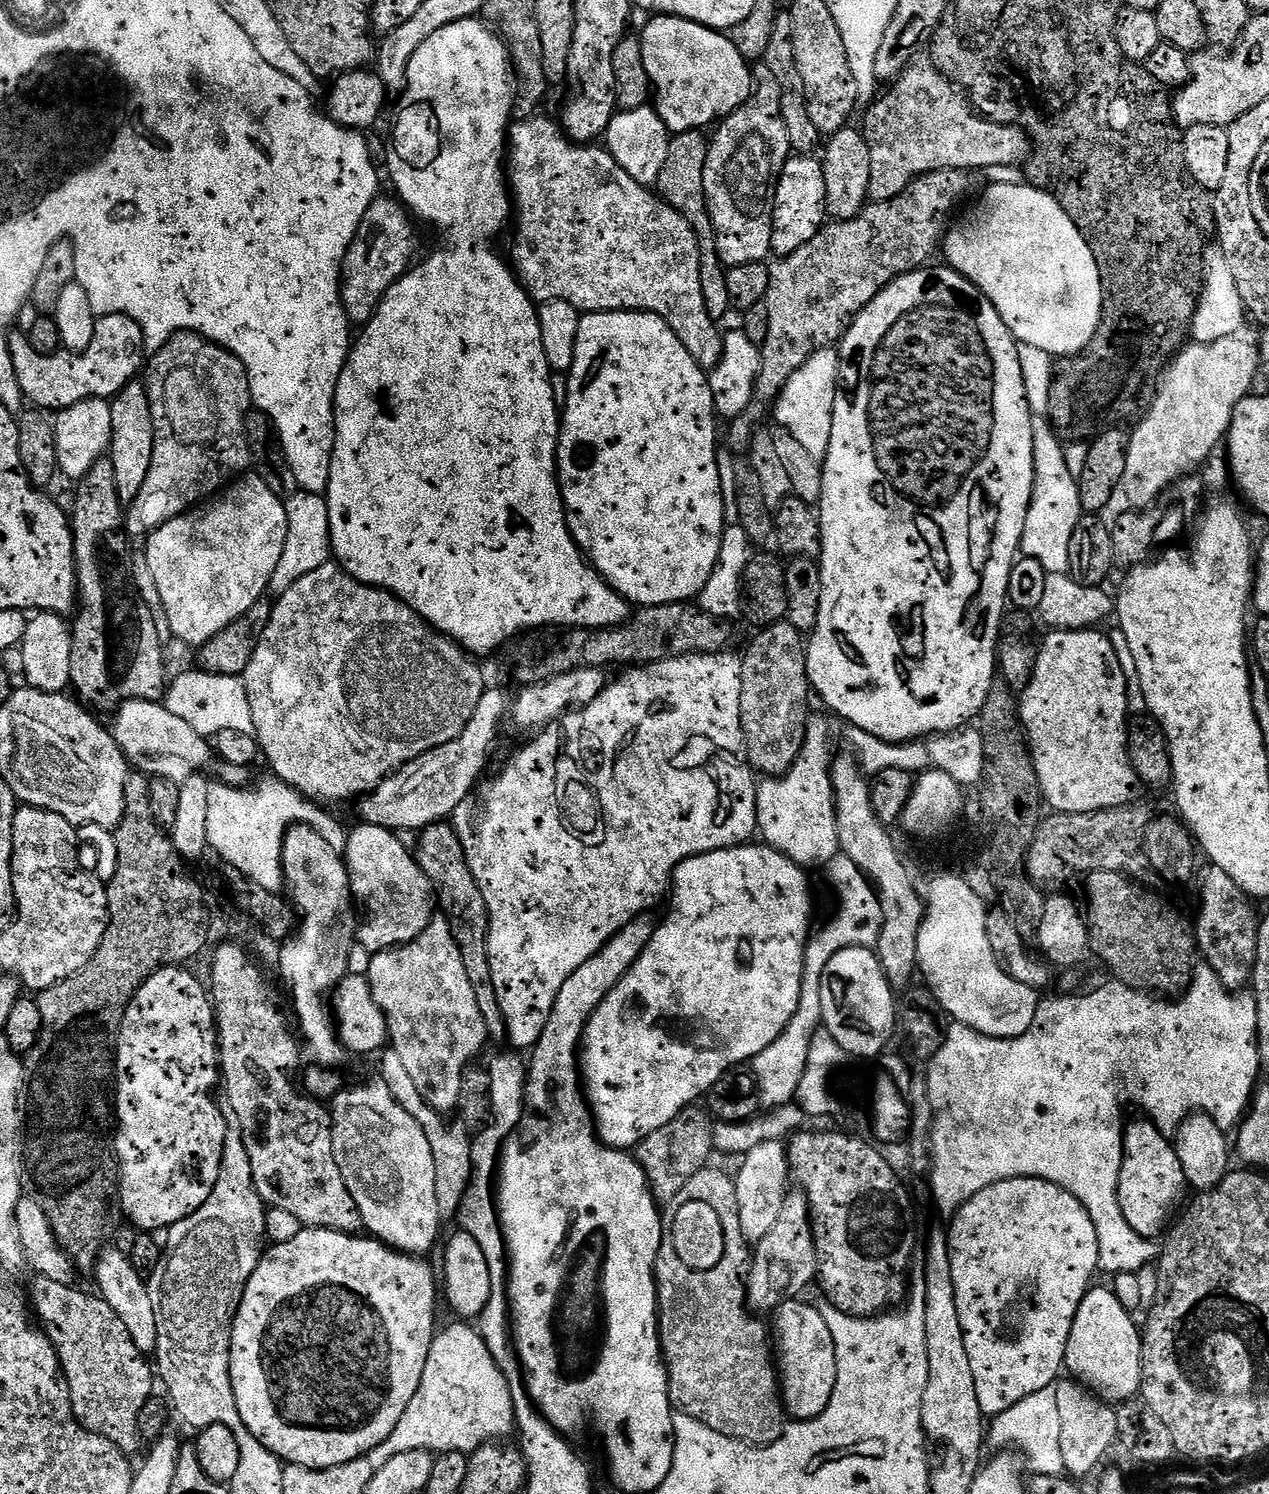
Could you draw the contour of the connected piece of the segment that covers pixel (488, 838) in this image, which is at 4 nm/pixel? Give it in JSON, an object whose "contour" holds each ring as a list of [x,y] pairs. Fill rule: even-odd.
{"contour":[[[728,650],[723,652],[693,652],[686,656],[679,656],[673,660],[659,660],[656,664],[640,666],[636,669],[625,671],[628,673],[626,673],[621,680],[614,681],[613,679],[611,682],[608,682],[604,689],[601,690],[601,693],[588,705],[581,707],[579,710],[569,711],[559,719],[558,723],[549,724],[537,735],[541,735],[537,740],[530,741],[521,752],[513,754],[512,761],[501,770],[500,777],[485,790],[484,801],[481,802],[480,809],[476,812],[476,821],[472,824],[472,832],[464,824],[457,823],[455,825],[456,832],[460,836],[460,841],[464,847],[466,862],[474,874],[474,882],[478,882],[478,886],[482,890],[482,898],[486,898],[486,906],[488,907],[490,974],[494,978],[494,991],[498,994],[498,1006],[502,1006],[502,1014],[504,1015],[506,1030],[508,1031],[507,1043],[509,1045],[513,1044],[514,1047],[525,1048],[525,1050],[531,1050],[536,1047],[538,1038],[542,1038],[542,1030],[546,1030],[546,1018],[550,1018],[550,1010],[554,1010],[554,1002],[558,998],[558,990],[562,990],[562,985],[566,983],[566,978],[570,978],[570,974],[574,974],[574,970],[578,970],[578,966],[582,966],[582,962],[594,958],[594,954],[598,954],[598,950],[602,950],[602,946],[606,946],[608,939],[614,934],[618,934],[618,930],[622,930],[622,926],[626,926],[626,922],[630,922],[636,916],[651,913],[653,911],[652,907],[654,907],[663,896],[665,899],[665,897],[669,895],[672,873],[676,871],[676,867],[679,866],[681,862],[691,856],[704,856],[707,852],[713,852],[714,850],[739,848],[740,845],[749,843],[749,841],[757,835],[756,792],[758,780],[754,775],[752,765],[748,762],[748,751],[744,745],[744,731],[742,730],[742,718],[740,717],[742,660],[739,655],[731,656],[730,653],[731,651]]]}

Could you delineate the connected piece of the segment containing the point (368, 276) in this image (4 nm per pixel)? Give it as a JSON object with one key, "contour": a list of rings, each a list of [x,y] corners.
{"contour":[[[377,195],[370,210],[366,210],[358,226],[358,234],[354,234],[354,242],[350,242],[340,267],[340,301],[349,321],[356,326],[367,324],[368,319],[378,310],[384,292],[390,290],[390,286],[394,286],[394,282],[417,259],[417,221],[399,199],[389,196]]]}

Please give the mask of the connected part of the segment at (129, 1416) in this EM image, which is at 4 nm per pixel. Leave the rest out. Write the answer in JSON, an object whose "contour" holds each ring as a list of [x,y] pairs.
{"contour":[[[36,1276],[33,1281],[30,1304],[39,1327],[54,1346],[56,1357],[60,1359],[60,1371],[64,1381],[68,1383],[72,1412],[76,1415],[77,1422],[86,1431],[114,1442],[114,1446],[121,1448],[125,1454],[133,1454],[132,1452],[142,1447],[138,1434],[138,1410],[142,1410],[145,1402],[153,1399],[154,1396],[152,1392],[154,1368],[149,1357],[143,1356],[138,1346],[134,1346],[134,1338],[130,1338],[130,1330],[126,1330],[126,1325],[118,1319],[118,1314],[114,1314],[114,1310],[110,1310],[108,1303],[101,1300],[99,1295],[92,1293],[91,1296],[88,1292],[79,1292],[79,1287],[53,1282],[51,1278]]]}

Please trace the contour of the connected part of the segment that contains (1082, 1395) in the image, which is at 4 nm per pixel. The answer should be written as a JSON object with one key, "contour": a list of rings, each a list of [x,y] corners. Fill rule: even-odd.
{"contour":[[[1064,1378],[1055,1385],[1058,1394],[1058,1419],[1062,1422],[1062,1462],[1069,1477],[1088,1476],[1104,1460],[1104,1455],[1117,1443],[1118,1422],[1116,1408],[1093,1395],[1083,1384],[1072,1378]]]}

